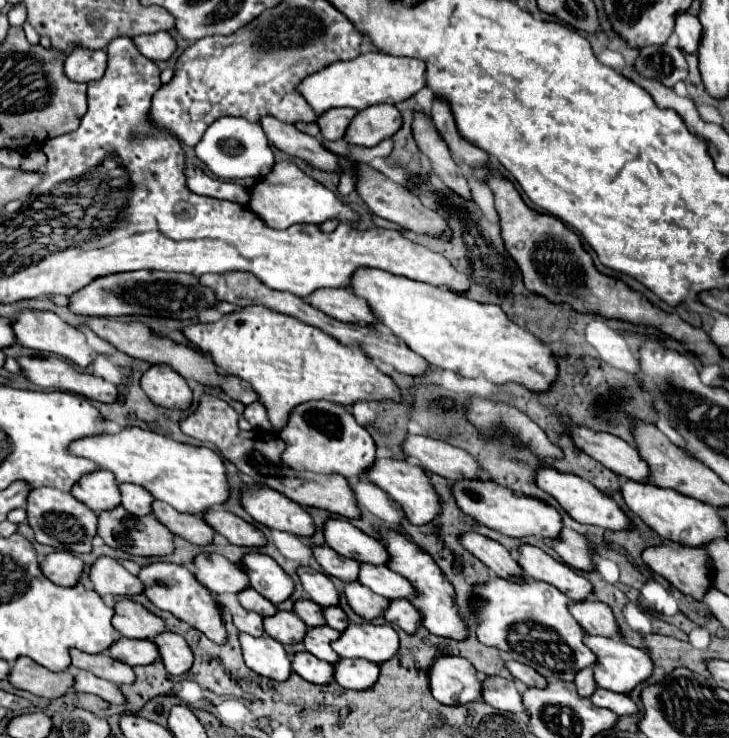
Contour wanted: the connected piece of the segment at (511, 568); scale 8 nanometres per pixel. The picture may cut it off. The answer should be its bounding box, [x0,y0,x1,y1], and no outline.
[460,533,520,579]

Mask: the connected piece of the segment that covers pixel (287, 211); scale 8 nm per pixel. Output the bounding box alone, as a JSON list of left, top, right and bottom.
[248,159,360,229]

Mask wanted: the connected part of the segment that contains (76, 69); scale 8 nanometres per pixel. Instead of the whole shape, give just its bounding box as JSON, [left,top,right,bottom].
[64,47,106,83]

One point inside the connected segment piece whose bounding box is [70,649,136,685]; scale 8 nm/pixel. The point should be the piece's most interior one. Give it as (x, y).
(102, 666)

